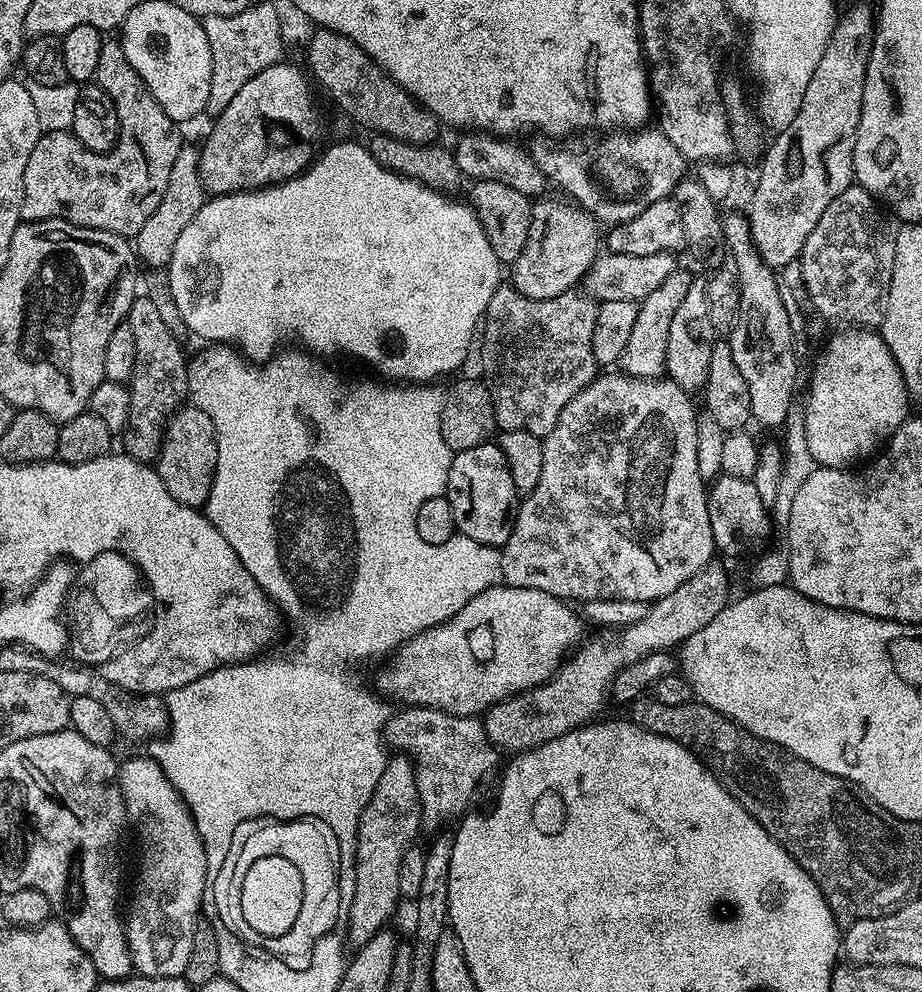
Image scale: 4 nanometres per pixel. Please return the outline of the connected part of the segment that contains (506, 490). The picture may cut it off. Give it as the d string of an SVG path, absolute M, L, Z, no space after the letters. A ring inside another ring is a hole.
M499 443L479 444L470 450L455 453L448 475L446 495L450 510L454 510L454 522L459 535L474 538L474 542L497 550L503 549L512 533L518 497L514 478L510 478L510 466Z

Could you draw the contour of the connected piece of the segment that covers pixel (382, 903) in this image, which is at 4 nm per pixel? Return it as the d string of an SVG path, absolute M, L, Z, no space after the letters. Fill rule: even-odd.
M403 754L389 755L382 778L378 778L378 786L374 786L374 794L370 794L370 802L366 802L358 822L354 898L348 907L347 943L365 944L395 914L396 903L402 900L398 890L402 854L413 847L412 839L419 832L422 832L422 813L416 766Z

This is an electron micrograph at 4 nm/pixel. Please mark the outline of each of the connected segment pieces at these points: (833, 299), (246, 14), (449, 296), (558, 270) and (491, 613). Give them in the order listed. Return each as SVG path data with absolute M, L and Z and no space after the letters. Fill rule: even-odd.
M853 186L842 190L830 206L818 218L818 226L810 230L810 238L802 246L799 264L802 270L802 282L808 292L811 307L821 312L828 320L837 320L840 326L859 326L875 329L884 320L886 302L890 294L890 278L894 270L894 246L896 237L894 228L884 221L881 205L875 196L865 188Z
M253 2L246 10L229 16L205 16L202 23L206 30L206 42L210 42L210 98L206 109L209 117L219 116L230 101L238 95L238 90L254 78L254 74L262 74L270 66L281 63L284 52L284 32L280 29L280 12L272 4Z
M344 140L341 144L332 144L327 148L328 145L309 167L291 180L282 180L266 188L253 188L250 192L231 192L225 196L205 199L202 210L190 218L190 226L178 234L178 243L174 245L174 254L166 269L174 302L178 302L178 310L182 313L182 322L186 322L193 337L201 336L208 340L204 342L235 346L252 362L272 359L281 346L287 345L284 344L287 340L301 340L305 344L303 347L317 357L329 358L345 352L369 364L374 371L381 372L384 375L381 377L388 382L427 384L439 381L439 376L448 376L458 371L468 356L472 335L475 332L477 335L481 327L486 306L490 306L490 298L494 298L494 290L502 286L502 263L495 256L474 208L471 203L452 200L456 198L402 176L393 168L382 166L363 143L351 144Z
M547 196L533 203L532 221L529 224L529 234L526 235L526 244L522 252L518 254L518 258L510 264L511 287L517 288L528 298L558 298L558 294L573 291L583 281L590 266L602 252L602 228L595 217L575 202L569 202L567 199L559 200L556 196Z
M493 586L482 590L482 594L478 594L474 598L470 598L470 602L466 602L466 606L462 610L458 610L458 614L451 616L446 622L442 622L438 626L428 628L424 632L420 632L416 636L411 636L405 644L401 644L395 652L391 653L390 659L387 661L388 668L384 668L376 676L375 687L381 693L387 694L393 701L401 700L404 706L423 706L425 708L436 708L440 712L448 712L452 716L462 716L471 718L471 716L479 717L481 714L493 708L499 700L506 700L509 696L517 696L520 692L526 691L528 688L537 688L539 684L545 684L552 675L560 669L560 665L564 663L566 657L585 639L586 624L579 615L572 613L573 605L565 602L561 597L552 596L549 592L542 590L530 590L529 588L510 588L507 586Z

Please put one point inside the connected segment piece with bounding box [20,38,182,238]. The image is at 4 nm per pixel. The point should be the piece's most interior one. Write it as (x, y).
(116, 191)

